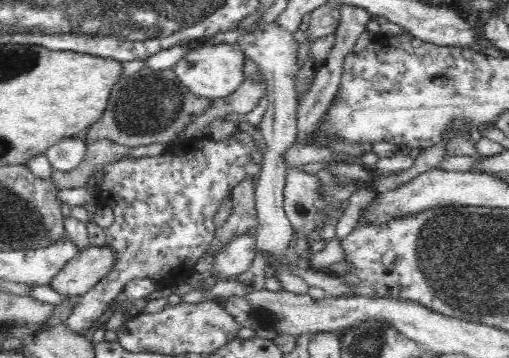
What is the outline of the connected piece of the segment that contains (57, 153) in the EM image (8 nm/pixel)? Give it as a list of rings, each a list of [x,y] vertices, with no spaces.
[[[67,136],[50,146],[44,153],[48,156],[53,169],[69,172],[83,162],[86,148],[84,136]]]

